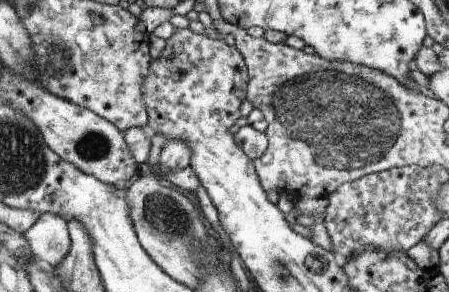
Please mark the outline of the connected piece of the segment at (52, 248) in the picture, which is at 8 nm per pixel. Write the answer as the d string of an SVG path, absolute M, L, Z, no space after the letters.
M41 213L23 235L35 258L46 260L54 268L60 265L71 250L68 222L59 215Z

